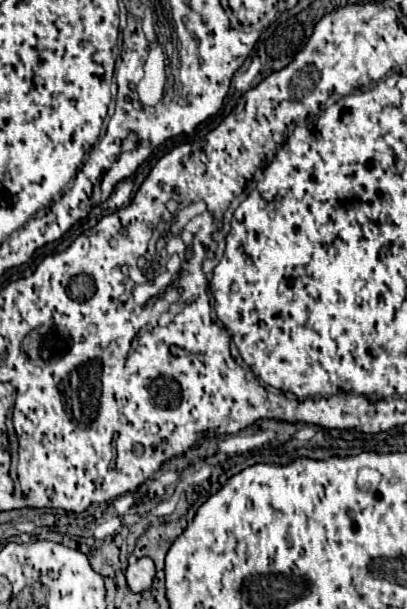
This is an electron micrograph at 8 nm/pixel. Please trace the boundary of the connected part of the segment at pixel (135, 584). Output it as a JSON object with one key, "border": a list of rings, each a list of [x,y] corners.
{"border":[[[142,557],[142,559],[132,561],[132,563],[128,565],[128,569],[126,569],[128,587],[130,587],[134,593],[150,591],[154,579],[156,579],[156,567],[154,567],[154,561],[148,559],[148,557]]]}

